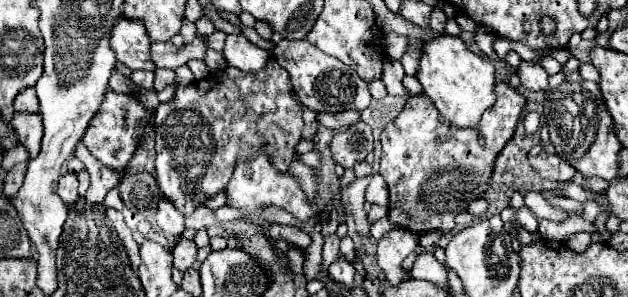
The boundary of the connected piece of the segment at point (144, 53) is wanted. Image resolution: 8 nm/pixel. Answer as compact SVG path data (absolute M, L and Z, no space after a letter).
M120 16L116 26L112 26L110 46L116 54L116 60L126 64L130 70L154 70L150 60L150 38L142 22Z

